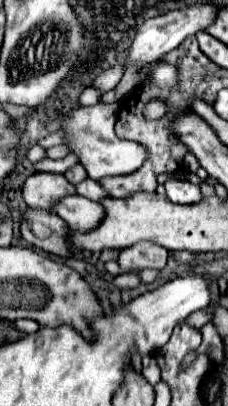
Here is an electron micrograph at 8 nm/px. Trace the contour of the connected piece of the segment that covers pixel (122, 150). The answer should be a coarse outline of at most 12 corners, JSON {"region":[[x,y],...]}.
{"region":[[119,104],[81,106],[63,144],[89,178],[131,174],[145,148],[115,134]]}

